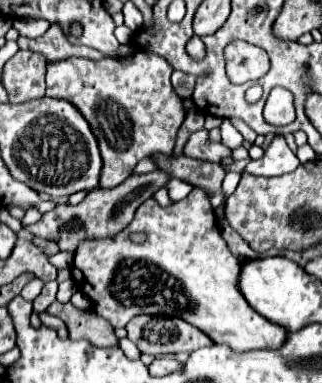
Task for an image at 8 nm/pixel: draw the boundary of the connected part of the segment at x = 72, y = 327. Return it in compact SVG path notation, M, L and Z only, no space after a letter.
M51 303L49 305L51 315L59 315L67 327L69 327L70 339L89 339L97 347L118 346L118 338L113 335L113 327L109 321L101 319L95 311L83 313L73 303Z

